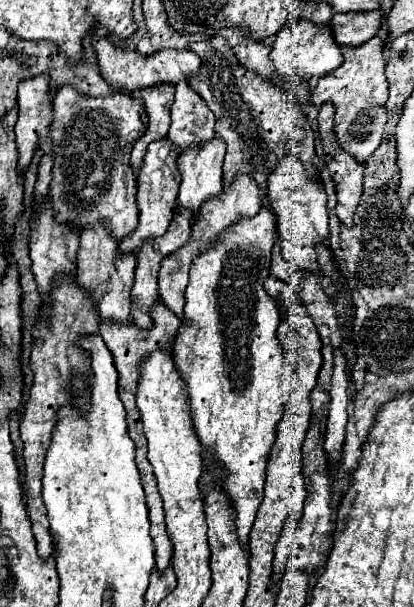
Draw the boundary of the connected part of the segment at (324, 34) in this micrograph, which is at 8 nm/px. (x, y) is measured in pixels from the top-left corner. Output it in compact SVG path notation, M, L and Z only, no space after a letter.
M289 18L287 24L275 37L275 43L271 45L271 63L275 67L275 73L279 79L297 79L297 81L311 81L313 77L323 77L327 73L331 73L333 69L339 67L339 63L343 61L343 55L339 51L339 45L335 43L333 35L331 35L331 27L321 25L317 27L315 23L309 23L309 21L298 21L293 18Z

